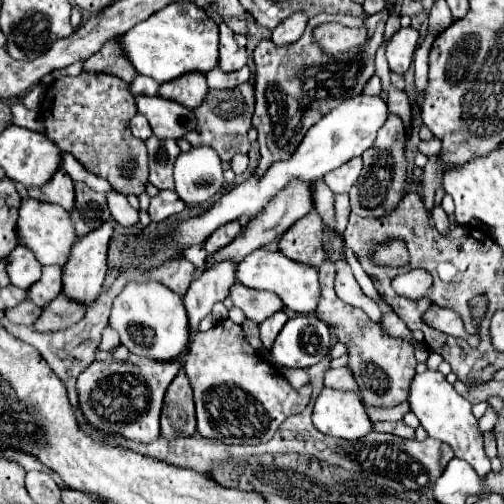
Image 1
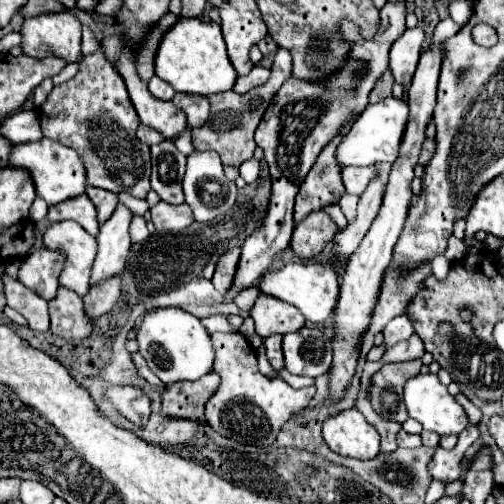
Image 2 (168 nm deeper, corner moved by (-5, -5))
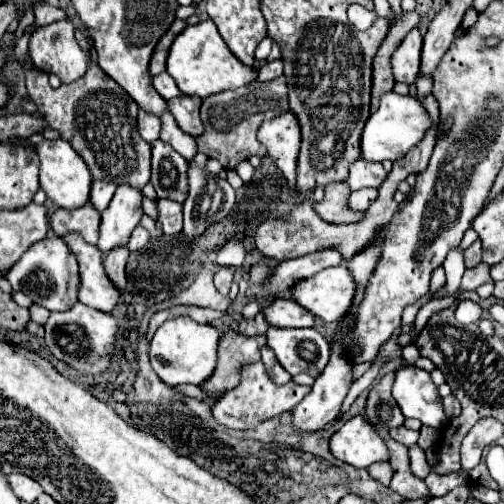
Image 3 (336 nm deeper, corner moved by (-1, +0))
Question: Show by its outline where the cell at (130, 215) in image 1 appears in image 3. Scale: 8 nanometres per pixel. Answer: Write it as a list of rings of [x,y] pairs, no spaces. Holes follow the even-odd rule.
[[[138,225],[138,227],[134,229],[130,241],[128,241],[128,249],[130,249],[130,251],[140,251],[140,249],[144,249],[144,247],[148,245],[148,241],[150,241],[150,233],[148,233],[144,227]]]

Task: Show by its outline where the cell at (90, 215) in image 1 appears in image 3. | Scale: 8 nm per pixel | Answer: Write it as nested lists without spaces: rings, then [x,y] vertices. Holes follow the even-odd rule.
[[[96,179],[96,181],[92,183],[92,193],[90,193],[90,201],[92,201],[92,205],[102,213],[102,211],[108,207],[108,203],[112,201],[114,191],[116,191],[116,185],[114,185],[114,183]]]

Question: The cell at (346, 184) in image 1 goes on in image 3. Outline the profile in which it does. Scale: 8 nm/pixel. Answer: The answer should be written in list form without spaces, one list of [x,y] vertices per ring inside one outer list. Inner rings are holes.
[[[358,159],[350,165],[350,177],[348,177],[348,185],[354,189],[362,189],[362,187],[380,187],[382,181],[388,177],[388,171],[382,167],[382,163],[374,163],[374,161],[364,161]]]

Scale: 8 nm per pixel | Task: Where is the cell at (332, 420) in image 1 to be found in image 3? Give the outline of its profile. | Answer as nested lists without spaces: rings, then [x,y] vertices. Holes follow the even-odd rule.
[[[360,415],[346,421],[342,429],[332,435],[330,451],[336,459],[354,465],[356,469],[368,469],[378,461],[390,461],[384,439]]]

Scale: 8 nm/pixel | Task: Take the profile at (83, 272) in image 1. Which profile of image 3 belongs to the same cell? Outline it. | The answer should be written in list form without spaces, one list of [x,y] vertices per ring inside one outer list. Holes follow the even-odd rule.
[[[118,185],[114,199],[102,213],[98,241],[100,251],[108,253],[110,249],[128,243],[134,227],[140,223],[140,217],[144,215],[142,199],[142,191],[128,185]]]

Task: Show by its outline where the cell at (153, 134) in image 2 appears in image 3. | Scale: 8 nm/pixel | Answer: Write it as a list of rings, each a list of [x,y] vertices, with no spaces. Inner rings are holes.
[[[140,109],[140,113],[138,113],[138,131],[140,131],[144,141],[148,141],[148,143],[156,141],[158,135],[160,135],[160,119],[156,115],[146,113],[146,111]]]

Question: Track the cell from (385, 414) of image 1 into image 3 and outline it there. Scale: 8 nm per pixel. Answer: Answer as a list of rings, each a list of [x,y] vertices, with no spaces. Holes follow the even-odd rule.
[[[374,463],[368,467],[368,473],[380,481],[382,485],[390,485],[390,479],[392,479],[392,469],[388,463]]]

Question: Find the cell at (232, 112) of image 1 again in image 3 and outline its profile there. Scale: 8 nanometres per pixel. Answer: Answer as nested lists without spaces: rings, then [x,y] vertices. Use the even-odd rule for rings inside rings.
[[[284,77],[266,81],[266,83],[254,81],[234,91],[222,91],[218,95],[210,95],[202,101],[202,107],[200,107],[204,133],[196,139],[198,151],[212,159],[218,159],[224,169],[236,169],[240,161],[246,161],[252,155],[264,157],[268,151],[258,141],[256,133],[264,121],[282,115],[282,111],[284,113],[288,111],[288,87]]]

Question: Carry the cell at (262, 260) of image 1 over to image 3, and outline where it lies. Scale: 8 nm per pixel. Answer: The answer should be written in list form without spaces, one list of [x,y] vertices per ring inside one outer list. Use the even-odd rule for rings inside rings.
[[[328,267],[292,289],[296,303],[324,321],[342,321],[350,311],[356,283],[346,267]]]

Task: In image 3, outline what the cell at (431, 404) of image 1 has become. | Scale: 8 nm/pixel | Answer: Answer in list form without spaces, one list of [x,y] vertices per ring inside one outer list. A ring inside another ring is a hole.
[[[402,365],[396,371],[392,385],[392,397],[402,409],[404,417],[420,419],[428,427],[442,427],[446,423],[442,401],[430,373],[414,365]]]

